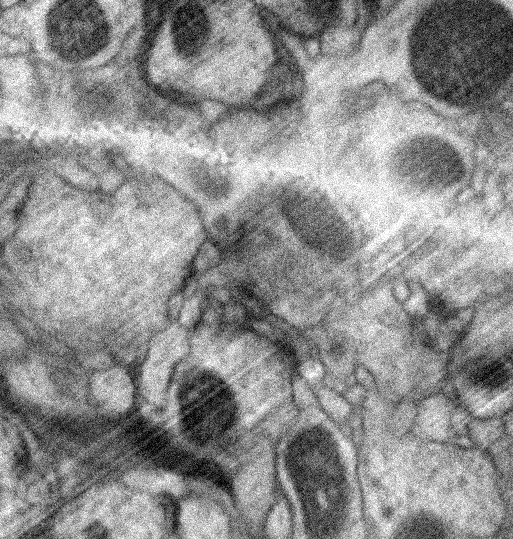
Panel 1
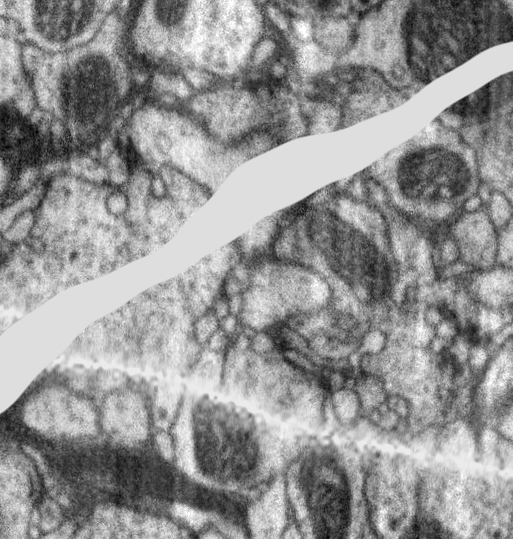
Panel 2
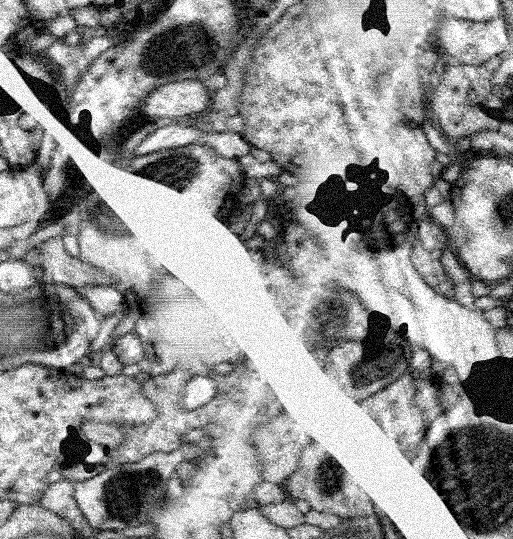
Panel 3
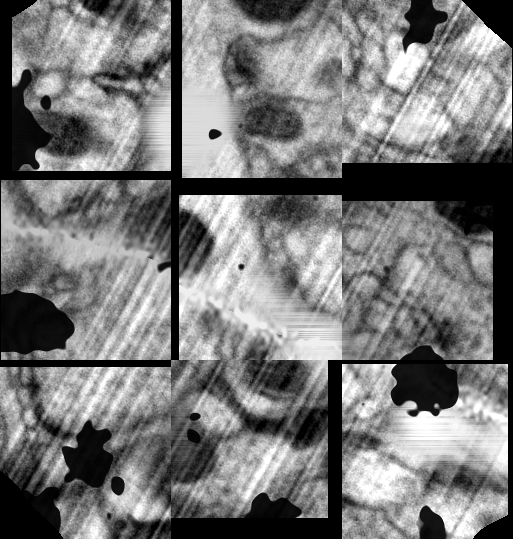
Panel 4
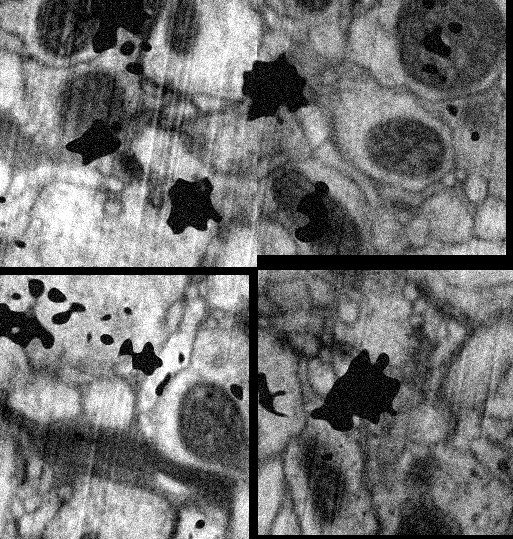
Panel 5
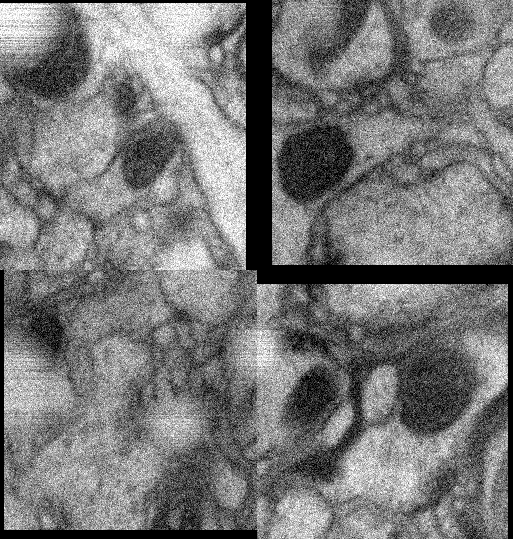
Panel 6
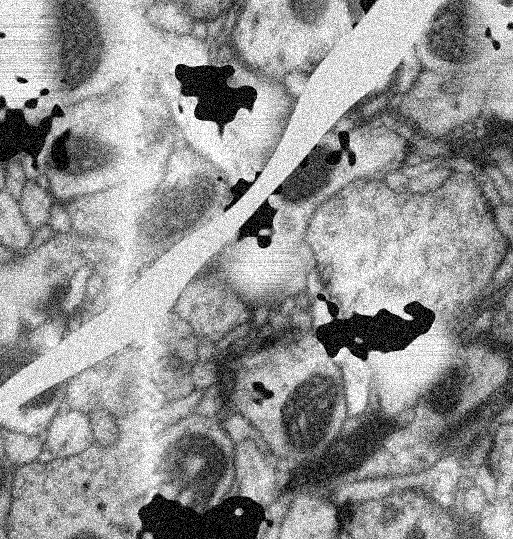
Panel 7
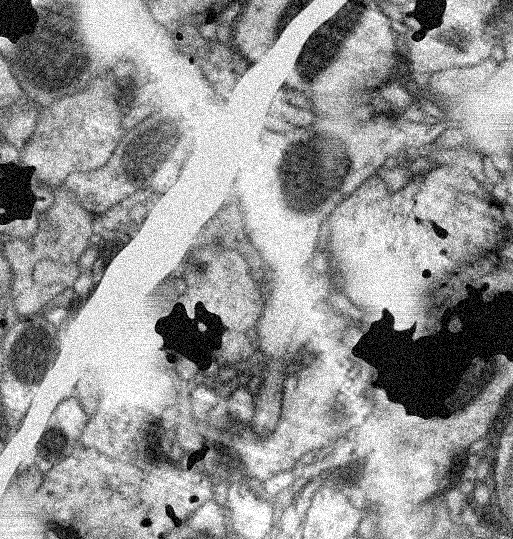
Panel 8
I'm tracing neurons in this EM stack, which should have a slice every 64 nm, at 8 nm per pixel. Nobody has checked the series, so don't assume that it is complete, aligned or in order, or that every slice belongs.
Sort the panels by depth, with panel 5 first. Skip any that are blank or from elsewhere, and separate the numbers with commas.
5, 2, 1, 7, 3, 4, 6, 8

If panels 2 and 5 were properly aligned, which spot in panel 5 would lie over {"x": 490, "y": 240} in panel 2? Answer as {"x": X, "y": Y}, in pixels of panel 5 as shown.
{"x": 465, "y": 214}

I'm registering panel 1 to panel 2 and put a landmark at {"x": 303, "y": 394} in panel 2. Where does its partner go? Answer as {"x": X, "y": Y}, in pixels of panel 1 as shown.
{"x": 269, "y": 362}

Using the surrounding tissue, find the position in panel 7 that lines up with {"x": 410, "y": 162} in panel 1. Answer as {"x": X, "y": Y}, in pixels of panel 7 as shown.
{"x": 104, "y": 154}

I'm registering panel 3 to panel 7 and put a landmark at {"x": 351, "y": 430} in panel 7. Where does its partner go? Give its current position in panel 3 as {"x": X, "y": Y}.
{"x": 124, "y": 149}

